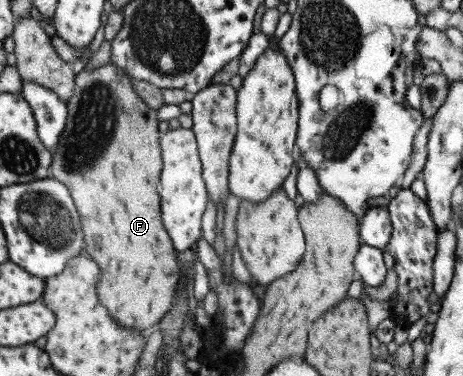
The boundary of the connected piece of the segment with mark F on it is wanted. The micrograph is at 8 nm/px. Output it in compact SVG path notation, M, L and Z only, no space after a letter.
M112 62L75 75L74 95L67 101L67 124L55 146L49 173L70 189L78 207L86 235L86 251L102 269L96 289L100 303L104 303L120 325L142 329L144 336L170 309L181 274L177 250L160 219L159 186L163 161L157 110L140 99L131 80Z

